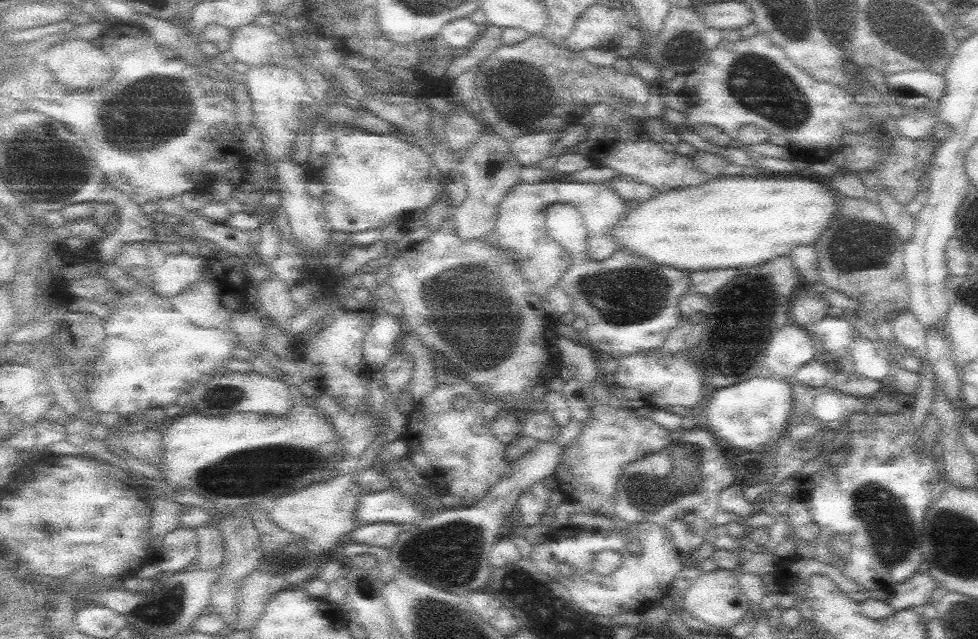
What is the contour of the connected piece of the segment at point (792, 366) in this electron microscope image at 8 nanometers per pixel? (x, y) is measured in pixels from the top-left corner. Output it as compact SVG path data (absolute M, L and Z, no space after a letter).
M790 324L778 330L768 345L768 354L764 364L772 370L774 376L794 378L794 374L806 366L814 357L815 339L800 325Z

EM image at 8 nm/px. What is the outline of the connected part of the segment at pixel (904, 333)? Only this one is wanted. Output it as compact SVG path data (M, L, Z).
M907 309L894 314L891 323L895 339L906 349L906 352L914 353L920 362L928 365L926 329L917 316Z

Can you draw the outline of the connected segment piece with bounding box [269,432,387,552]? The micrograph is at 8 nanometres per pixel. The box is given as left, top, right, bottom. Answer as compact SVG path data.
M381 432L376 439L368 446L368 449L359 459L357 470L349 474L340 474L328 480L328 482L318 482L318 484L310 484L304 489L284 494L274 500L274 506L270 509L269 517L276 522L280 528L290 530L294 536L299 536L306 543L313 543L321 552L322 550L330 550L337 548L342 540L346 540L350 530L357 528L356 524L356 507L360 501L360 490L356 483L357 474L364 468L377 464L376 458L386 441L387 433Z

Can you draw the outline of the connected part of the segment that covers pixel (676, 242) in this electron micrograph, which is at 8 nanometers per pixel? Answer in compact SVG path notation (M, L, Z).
M758 172L758 174L750 175L717 176L716 178L706 181L704 184L670 189L666 192L656 193L656 196L652 197L652 199L648 199L638 205L630 205L627 214L623 215L623 220L612 227L612 238L616 238L616 240L624 246L624 249L630 250L630 252L636 252L636 254L640 254L640 256L644 256L644 258L648 258L648 260L660 264L660 266L676 266L676 268L680 268L680 270L692 270L693 272L731 268L740 269L746 268L746 266L762 264L762 262L770 261L772 258L791 255L792 248L795 249L796 246L814 244L814 242L818 240L818 237L820 237L820 234L824 232L824 229L828 229L826 226L832 224L837 209L838 198L834 196L832 190L828 190L828 184L809 180L809 178L802 177L799 173L782 175Z

